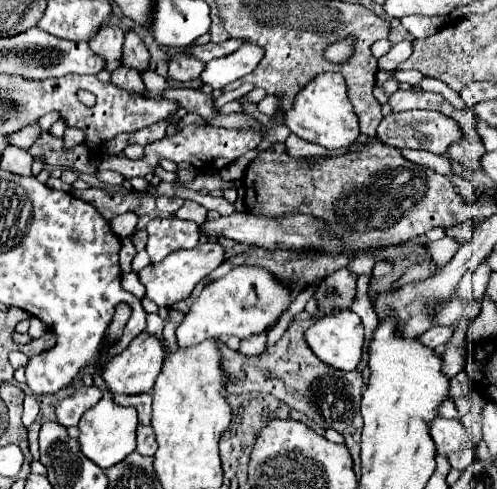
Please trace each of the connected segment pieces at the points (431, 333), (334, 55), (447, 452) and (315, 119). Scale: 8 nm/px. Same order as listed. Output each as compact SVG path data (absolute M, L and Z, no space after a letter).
M453 324L451 326L433 326L425 334L421 334L419 340L425 342L425 346L429 346L429 348L437 348L437 346L449 342L451 336L453 336L453 332L455 332L455 326Z
M347 38L347 40L343 40L343 42L335 42L335 44L327 46L325 56L329 56L329 60L331 60L331 62L333 62L333 60L343 62L343 60L347 60L347 58L349 58L349 54L351 54L351 52L353 52L353 40L351 40L351 38Z
M439 416L437 422L433 422L431 426L431 434L437 442L437 452L445 458L449 458L453 452L463 450L463 446L469 444L469 434L461 420L445 420Z
M337 72L319 74L305 90L301 90L295 98L295 104L289 112L285 112L285 124L287 128L297 134L299 138L321 144L329 150L339 150L343 146L353 144L359 138L359 118L353 112L353 106L347 98L345 80Z

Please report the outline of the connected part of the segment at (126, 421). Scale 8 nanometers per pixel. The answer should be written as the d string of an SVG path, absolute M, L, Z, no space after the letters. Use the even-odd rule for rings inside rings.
M109 392L103 394L101 402L97 402L97 406L89 408L79 422L79 442L81 442L81 452L85 452L85 456L89 460L93 460L99 468L107 470L111 466L115 466L117 462L121 462L127 454L135 452L137 448L137 410L133 406L117 406L111 398Z

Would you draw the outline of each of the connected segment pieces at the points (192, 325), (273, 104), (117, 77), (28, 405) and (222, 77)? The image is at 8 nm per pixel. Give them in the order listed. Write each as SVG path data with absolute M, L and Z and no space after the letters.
M241 266L239 270L231 270L221 280L215 280L203 288L197 302L191 306L191 310L185 314L185 320L177 328L177 346L189 348L203 342L205 338L247 338L249 334L263 332L275 324L275 320L289 308L291 302L293 294L289 286L279 284L267 270L257 266Z
M271 95L265 96L265 98L257 104L257 108L261 110L261 113L271 117L275 117L277 113L277 106L279 106L279 98L275 98L275 96Z
M122 66L111 74L111 83L131 94L142 94L145 91L141 74L133 68Z
M25 396L25 410L23 410L23 424L29 426L31 422L35 422L39 414L39 404L35 400L35 396Z
M241 46L237 52L225 58L211 60L199 78L211 88L223 88L229 82L235 82L249 74L261 62L261 58L263 50L259 46Z

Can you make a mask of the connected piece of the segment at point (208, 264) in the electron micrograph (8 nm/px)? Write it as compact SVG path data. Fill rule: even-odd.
M205 242L197 244L191 250L173 250L163 262L159 264L149 264L139 272L139 280L147 288L147 298L153 300L157 306L173 306L175 302L187 298L195 284L205 278L209 272L213 272L221 262L225 260L225 248L219 242Z

